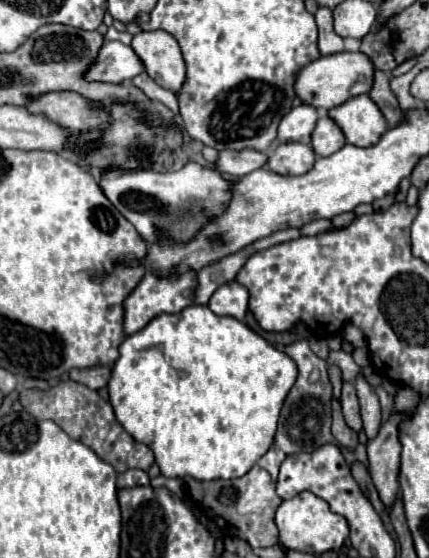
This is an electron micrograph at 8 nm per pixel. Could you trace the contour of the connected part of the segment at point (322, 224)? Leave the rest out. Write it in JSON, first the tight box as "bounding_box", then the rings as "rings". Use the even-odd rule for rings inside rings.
{"bounding_box":[301,219,333,236],"rings":[[[316,219],[305,224],[301,229],[301,235],[304,236],[314,236],[319,233],[323,233],[333,229],[333,225],[330,220],[326,219]]]}

